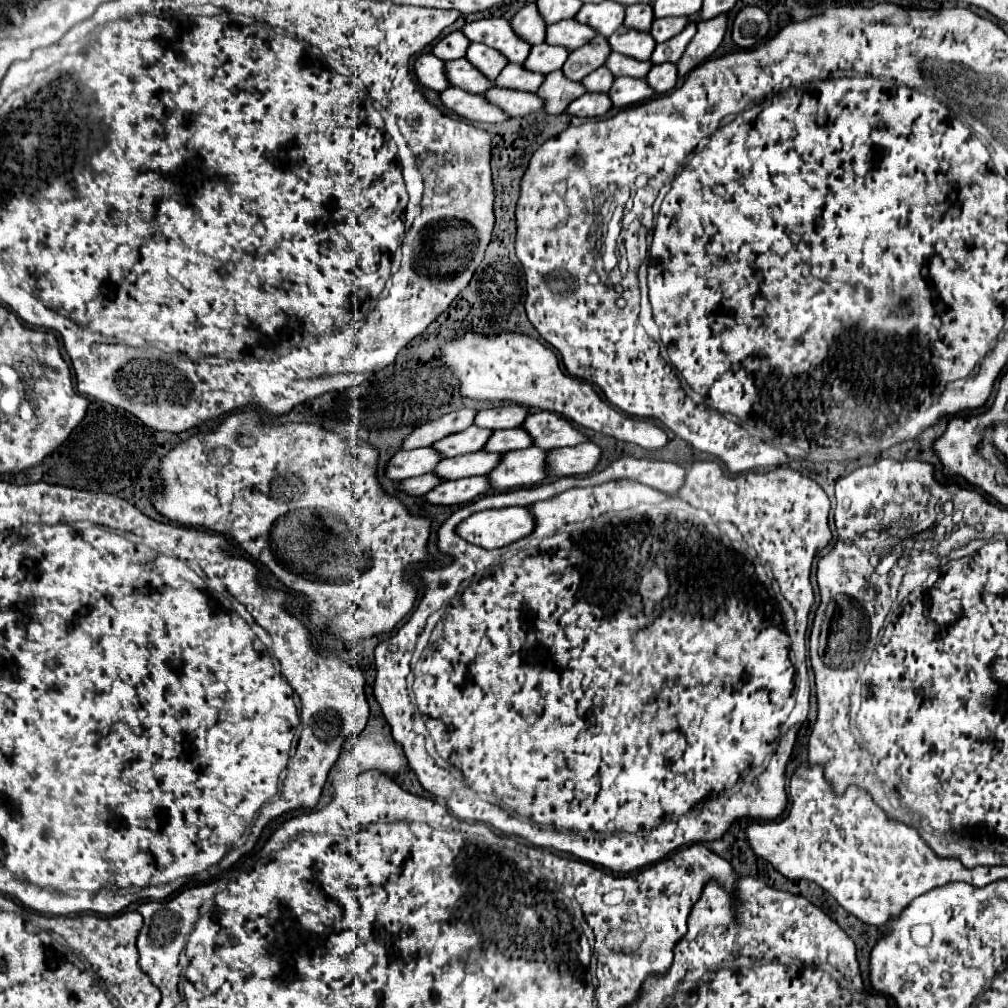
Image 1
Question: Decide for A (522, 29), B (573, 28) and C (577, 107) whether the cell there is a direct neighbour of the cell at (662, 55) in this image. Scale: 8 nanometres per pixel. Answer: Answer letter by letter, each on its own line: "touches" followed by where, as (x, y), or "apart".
A: apart
B: apart
C: apart

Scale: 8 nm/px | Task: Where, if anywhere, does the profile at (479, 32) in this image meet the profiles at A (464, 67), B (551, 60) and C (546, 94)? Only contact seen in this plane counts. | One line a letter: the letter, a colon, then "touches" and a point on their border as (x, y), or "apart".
A: apart
B: touches (527, 56)
C: apart

